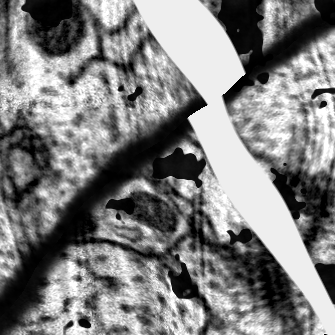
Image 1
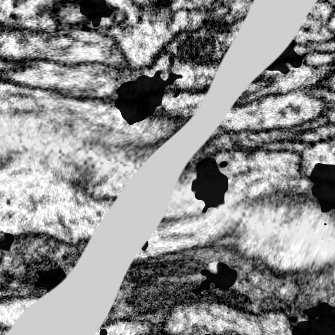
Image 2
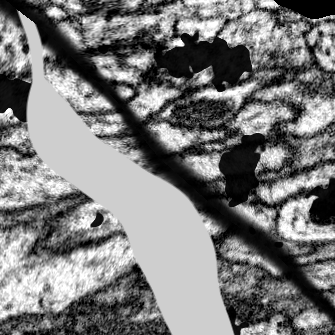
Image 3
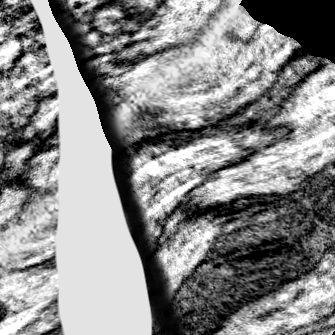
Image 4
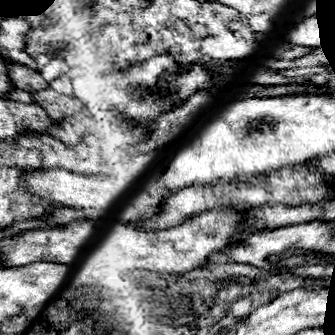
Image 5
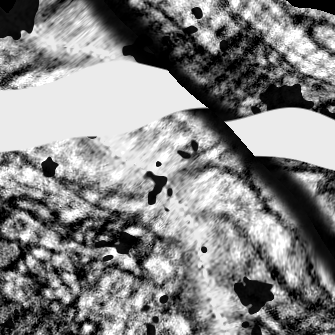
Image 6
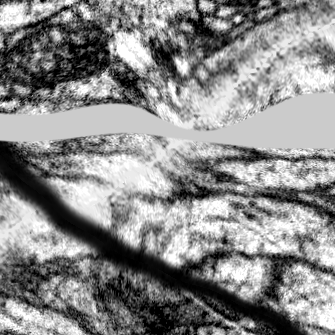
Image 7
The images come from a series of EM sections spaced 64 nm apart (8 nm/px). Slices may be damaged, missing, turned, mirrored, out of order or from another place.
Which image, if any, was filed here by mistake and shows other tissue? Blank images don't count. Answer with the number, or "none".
1

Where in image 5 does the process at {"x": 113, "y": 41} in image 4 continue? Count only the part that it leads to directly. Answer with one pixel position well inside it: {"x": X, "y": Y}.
{"x": 54, "y": 104}

